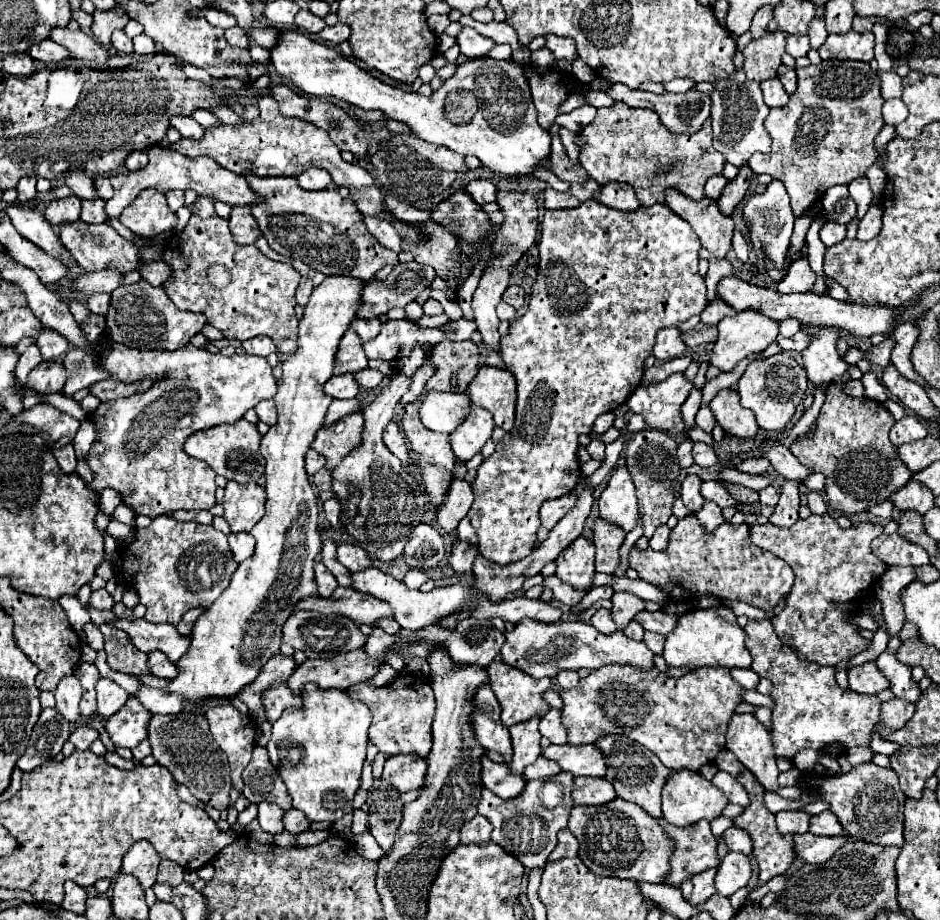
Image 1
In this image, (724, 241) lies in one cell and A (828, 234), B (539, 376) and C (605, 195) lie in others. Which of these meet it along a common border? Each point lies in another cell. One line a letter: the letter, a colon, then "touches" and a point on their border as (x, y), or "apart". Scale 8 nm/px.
A: apart
B: touches (686, 222)
C: apart

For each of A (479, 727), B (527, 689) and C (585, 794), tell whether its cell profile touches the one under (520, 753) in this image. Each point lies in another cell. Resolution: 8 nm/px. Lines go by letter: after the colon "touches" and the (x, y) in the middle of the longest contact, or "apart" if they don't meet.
A: touches (511, 744)
B: touches (525, 720)
C: apart

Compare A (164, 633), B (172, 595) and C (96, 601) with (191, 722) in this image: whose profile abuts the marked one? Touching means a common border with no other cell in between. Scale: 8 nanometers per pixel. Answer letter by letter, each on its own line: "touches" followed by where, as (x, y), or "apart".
A: apart
B: apart
C: apart

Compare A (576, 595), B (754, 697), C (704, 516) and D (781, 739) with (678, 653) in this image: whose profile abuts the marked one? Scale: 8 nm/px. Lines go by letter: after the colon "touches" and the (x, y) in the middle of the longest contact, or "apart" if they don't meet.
A: apart
B: apart
C: apart
D: touches (747, 648)

